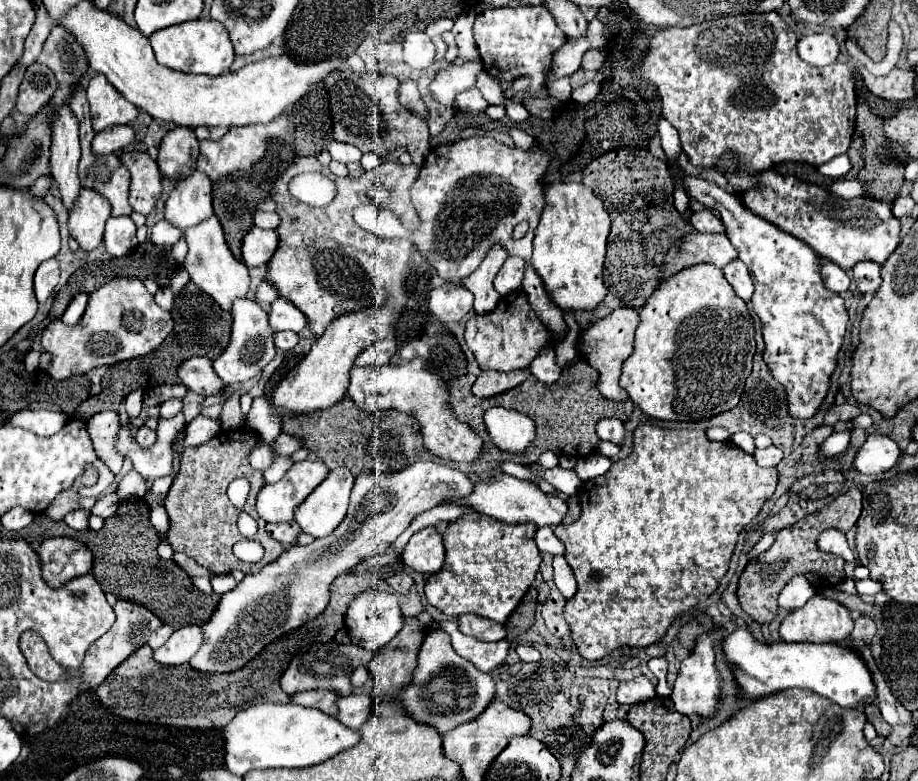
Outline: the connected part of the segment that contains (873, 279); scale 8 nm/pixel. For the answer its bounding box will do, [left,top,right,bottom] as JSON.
[853,262,881,294]

